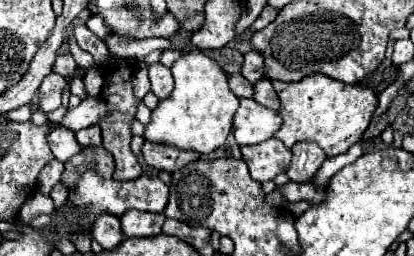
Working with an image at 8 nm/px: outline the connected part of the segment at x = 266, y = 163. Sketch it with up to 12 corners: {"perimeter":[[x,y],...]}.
{"perimeter":[[277,138],[243,146],[241,154],[257,182],[273,180],[291,162]]}

